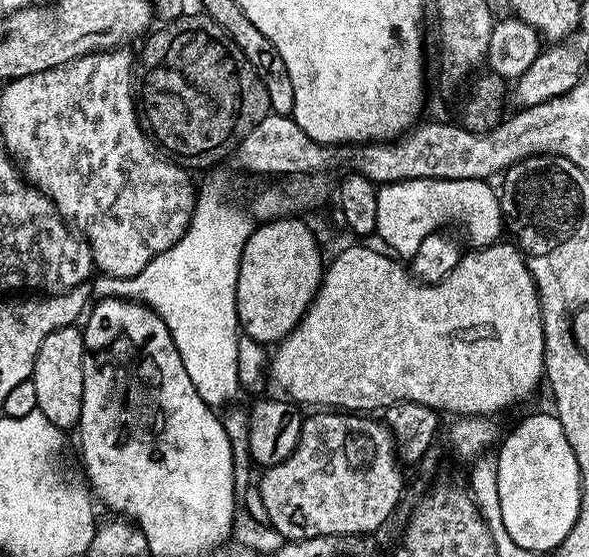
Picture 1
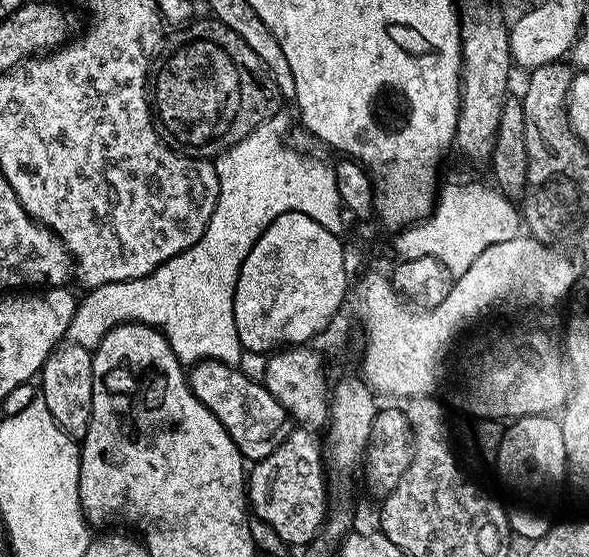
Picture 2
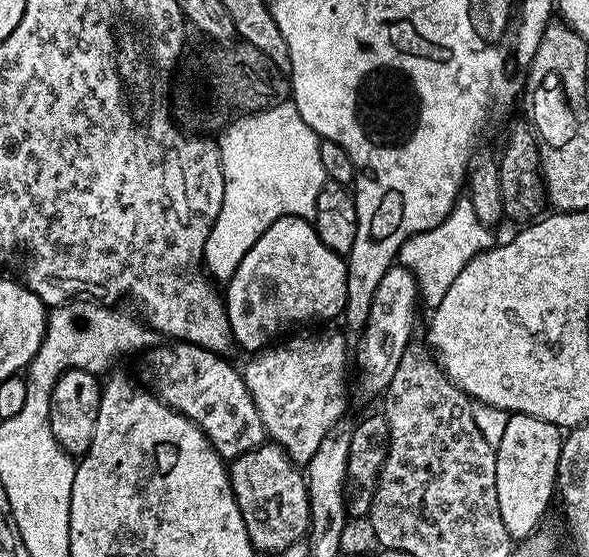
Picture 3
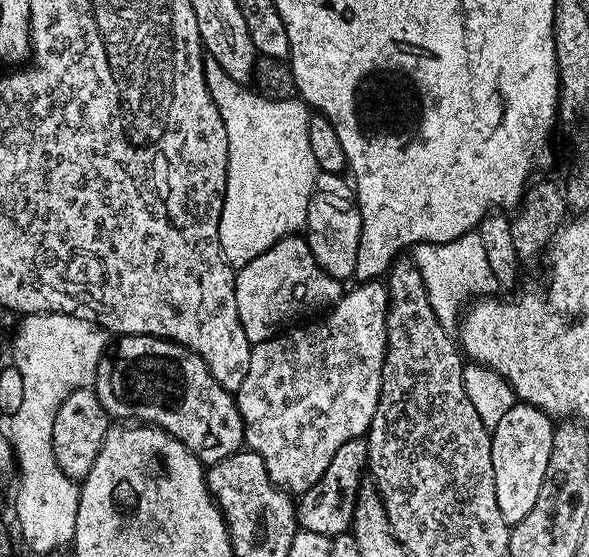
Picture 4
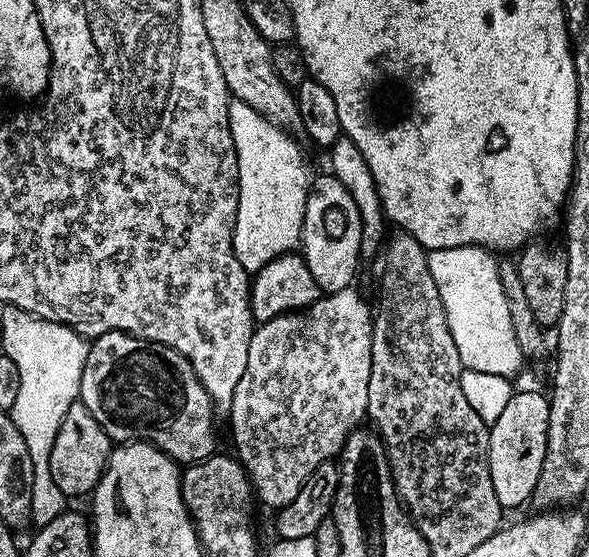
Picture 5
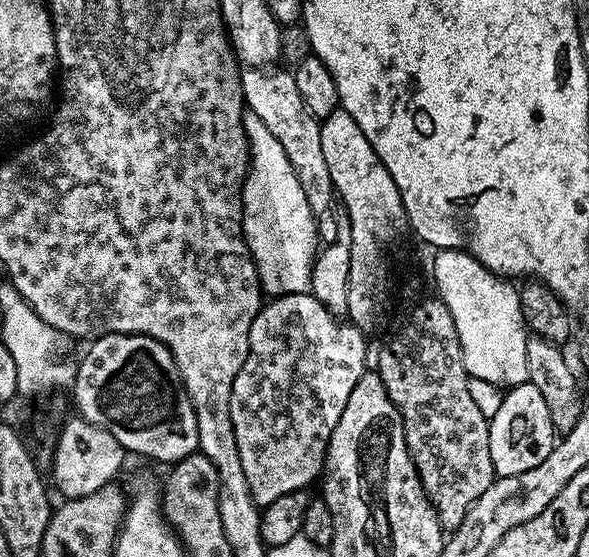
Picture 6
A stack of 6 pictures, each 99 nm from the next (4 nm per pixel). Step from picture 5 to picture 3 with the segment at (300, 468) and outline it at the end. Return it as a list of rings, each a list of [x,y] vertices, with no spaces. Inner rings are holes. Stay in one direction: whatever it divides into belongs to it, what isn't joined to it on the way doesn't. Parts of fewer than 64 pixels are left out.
[[[403,266],[389,268],[382,282],[378,282],[368,322],[362,329],[364,337],[360,340],[360,368],[364,371],[366,387],[384,390],[394,378],[394,370],[400,365],[402,350],[409,347],[408,339],[412,336],[412,328],[407,320],[411,318],[415,304],[418,304],[418,289],[412,273]],[[320,332],[317,336],[296,335],[289,335],[255,353],[249,359],[252,361],[243,365],[242,375],[254,398],[254,406],[258,406],[267,439],[280,445],[296,465],[304,466],[310,458],[314,458],[314,454],[322,446],[322,440],[332,435],[339,425],[336,423],[343,418],[344,411],[348,408],[348,388],[344,385],[344,371],[348,368],[348,348],[336,332]]]

